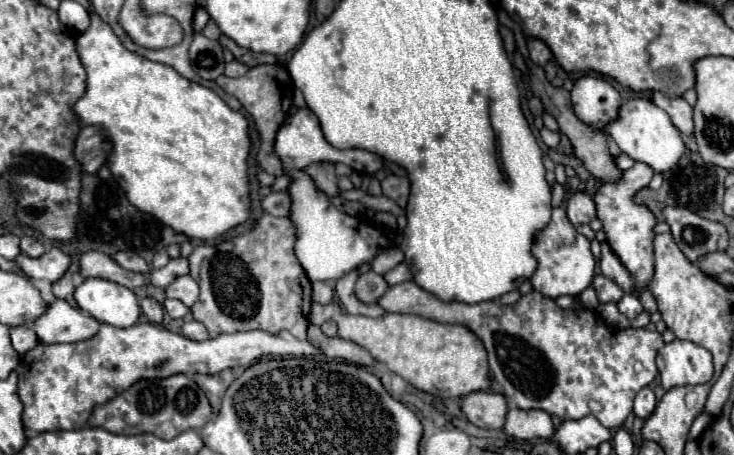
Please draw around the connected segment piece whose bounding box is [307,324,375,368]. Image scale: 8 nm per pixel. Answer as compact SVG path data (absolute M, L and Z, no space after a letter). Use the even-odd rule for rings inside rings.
M315 324L309 326L307 340L313 342L315 346L319 346L321 352L329 358L341 358L345 362L351 362L351 364L357 364L357 366L363 366L363 368L369 368L369 366L375 364L375 358L365 348L361 348L355 342L343 340L343 338L329 338Z

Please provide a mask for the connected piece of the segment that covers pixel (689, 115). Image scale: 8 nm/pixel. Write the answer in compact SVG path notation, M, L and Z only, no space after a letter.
M659 92L653 94L653 104L665 110L671 118L671 122L689 138L693 138L695 124L693 124L693 106L689 106L683 98L667 98Z

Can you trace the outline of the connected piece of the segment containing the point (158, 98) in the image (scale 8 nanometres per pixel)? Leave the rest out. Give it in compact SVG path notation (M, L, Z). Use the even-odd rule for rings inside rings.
M95 12L89 30L77 36L75 50L87 72L87 90L73 110L83 126L101 126L113 142L109 168L133 206L153 214L175 232L199 240L213 240L251 218L251 178L247 172L251 138L249 122L241 112L231 110L211 88L189 82L165 64L129 52Z

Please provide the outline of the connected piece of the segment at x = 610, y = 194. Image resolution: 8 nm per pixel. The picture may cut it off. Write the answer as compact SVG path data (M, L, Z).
M635 162L635 166L631 170L627 170L625 174L621 174L619 180L601 184L597 188L597 192L593 194L593 200L597 204L597 218L607 236L607 244L611 246L613 254L621 260L621 264L633 276L633 280L635 280L633 294L639 298L649 294L649 284L653 278L653 266L655 266L655 262L653 262L653 238L655 238L653 228L657 224L657 218L649 210L649 206L637 204L631 200L641 188L645 188L649 184L653 174L655 172L649 166L645 166L643 162Z

